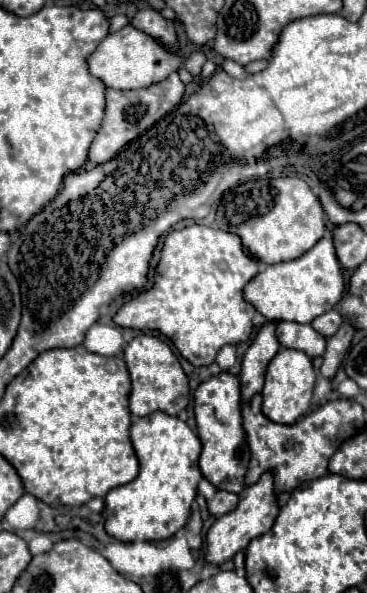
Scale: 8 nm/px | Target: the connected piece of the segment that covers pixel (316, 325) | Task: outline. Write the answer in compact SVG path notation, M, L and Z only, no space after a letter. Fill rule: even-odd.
M330 310L330 312L326 312L326 314L322 314L322 316L318 316L318 318L312 320L312 328L318 334L322 334L324 338L330 338L332 334L336 334L336 330L338 330L340 324L342 324L342 316L336 310Z

